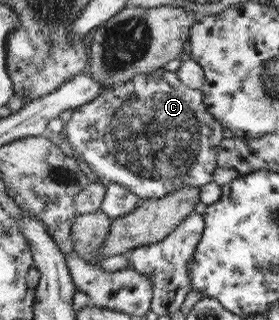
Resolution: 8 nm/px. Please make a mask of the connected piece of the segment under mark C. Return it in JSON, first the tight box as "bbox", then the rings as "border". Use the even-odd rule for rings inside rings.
{"bbox":[65,69,222,200],"border":[[[161,69],[135,76],[74,109],[65,124],[68,145],[102,183],[125,187],[141,200],[155,200],[181,187],[202,187],[212,182],[222,126],[204,106],[200,90],[185,86],[171,71]]]}

